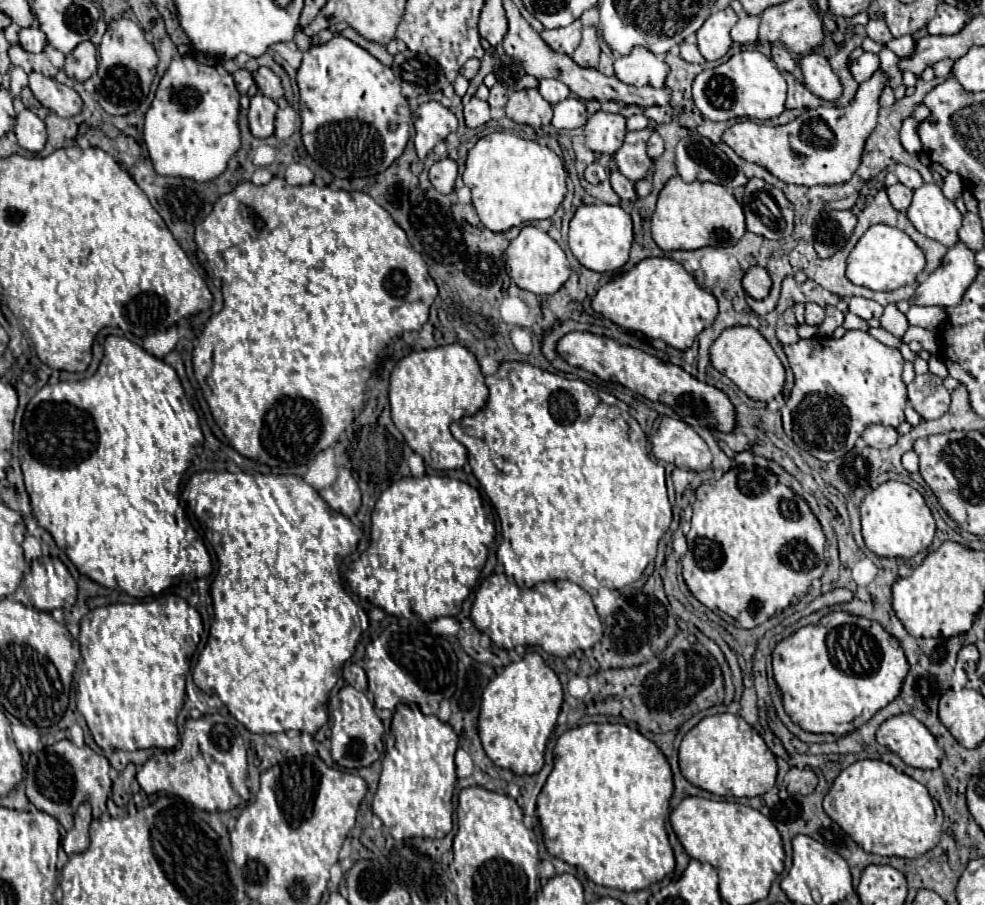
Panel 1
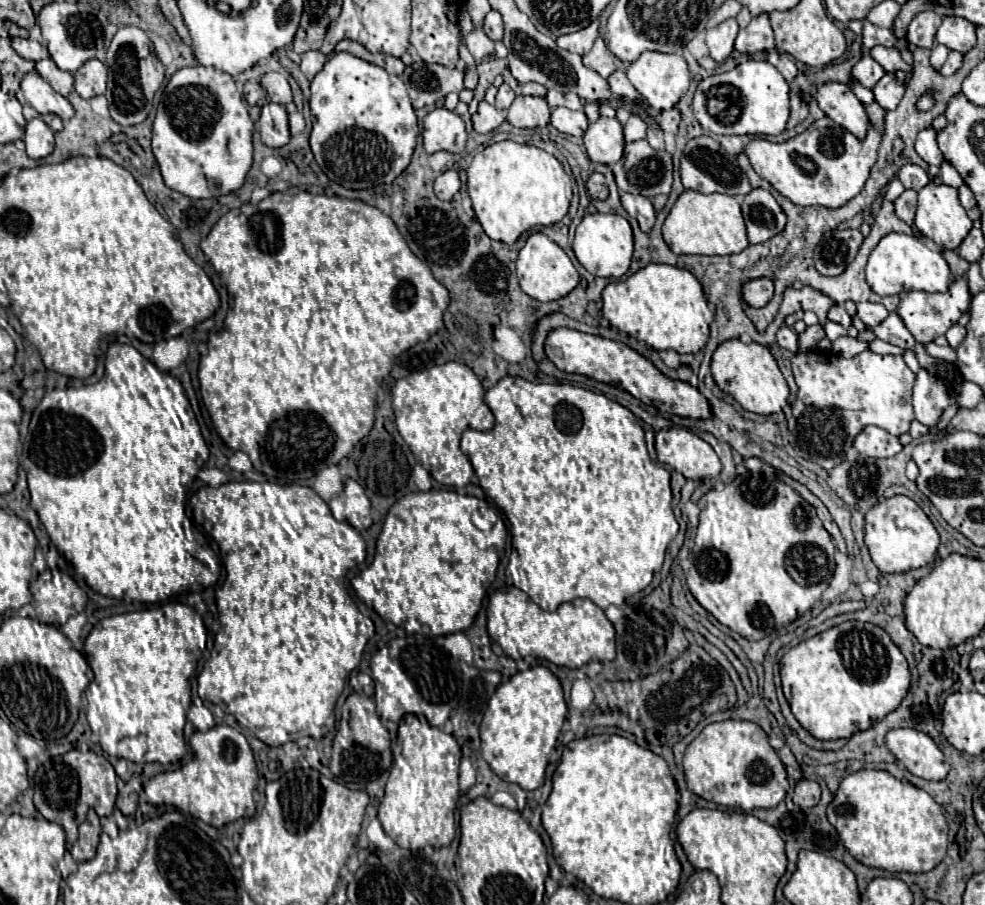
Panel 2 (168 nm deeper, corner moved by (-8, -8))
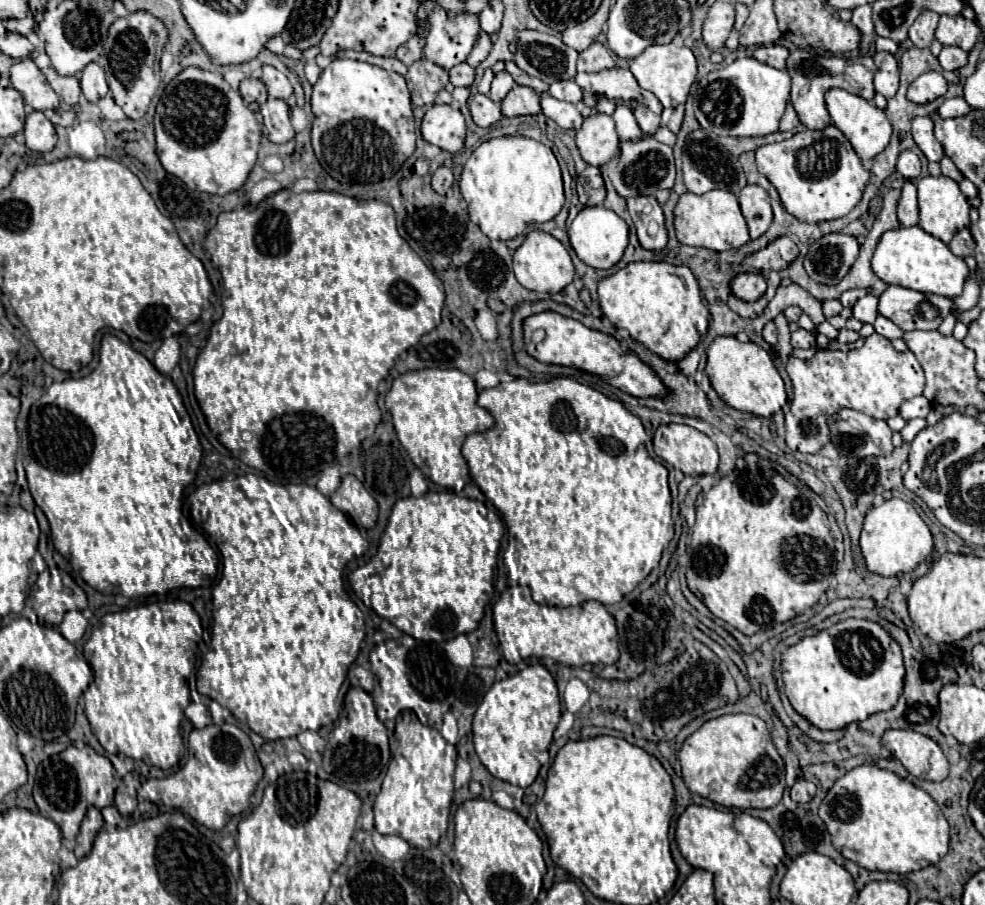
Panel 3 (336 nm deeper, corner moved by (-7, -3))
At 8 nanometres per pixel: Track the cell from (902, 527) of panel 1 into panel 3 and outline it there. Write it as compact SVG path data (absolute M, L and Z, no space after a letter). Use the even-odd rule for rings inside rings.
M899 498L885 500L881 506L871 508L865 516L861 530L861 552L867 570L879 576L897 576L915 570L933 550L933 538L927 524L911 504Z

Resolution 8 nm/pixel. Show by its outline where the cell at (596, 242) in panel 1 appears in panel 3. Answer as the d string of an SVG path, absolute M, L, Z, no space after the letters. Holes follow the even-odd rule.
M603 206L583 208L575 216L573 224L569 226L569 240L571 240L575 254L579 256L581 262L585 262L587 266L593 266L593 268L615 266L627 248L627 234L629 234L627 222L623 218L619 218L613 210L607 210Z

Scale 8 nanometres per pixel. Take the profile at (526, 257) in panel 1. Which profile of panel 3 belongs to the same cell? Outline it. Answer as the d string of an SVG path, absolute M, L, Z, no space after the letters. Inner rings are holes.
M541 230L529 232L525 242L517 248L513 256L513 272L521 286L535 292L551 292L551 294L561 292L567 284L573 282L573 276L575 276L575 268L567 248L557 238Z

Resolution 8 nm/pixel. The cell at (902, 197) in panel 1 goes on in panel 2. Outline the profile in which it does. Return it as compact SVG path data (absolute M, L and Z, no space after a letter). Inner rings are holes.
M912 189L904 191L904 193L894 201L894 207L896 207L896 215L898 215L904 223L912 225L912 223L914 223L914 211L916 211L916 191L912 191Z

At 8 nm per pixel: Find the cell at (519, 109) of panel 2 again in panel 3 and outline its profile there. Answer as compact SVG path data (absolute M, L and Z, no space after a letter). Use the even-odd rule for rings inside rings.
M515 86L505 100L501 102L503 116L523 116L523 114L539 114L539 94L527 86Z

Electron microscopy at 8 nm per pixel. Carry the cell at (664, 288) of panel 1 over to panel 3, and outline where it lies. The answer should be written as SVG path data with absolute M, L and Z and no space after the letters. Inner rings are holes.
M631 262L615 274L603 278L599 282L597 294L603 314L615 328L625 328L633 340L641 342L653 354L669 362L677 362L687 356L697 346L699 338L707 332L709 326L709 310L701 298L699 284L687 266L673 266L667 262Z

